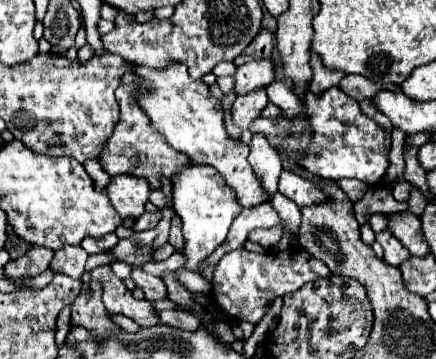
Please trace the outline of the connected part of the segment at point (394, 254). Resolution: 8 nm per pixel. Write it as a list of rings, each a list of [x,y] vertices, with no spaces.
[[[384,230],[384,232],[376,234],[376,240],[382,244],[382,248],[384,248],[384,260],[390,266],[398,268],[400,264],[404,264],[410,258],[410,252],[404,248],[404,244],[400,244],[400,240],[396,240],[392,236],[390,230]]]

